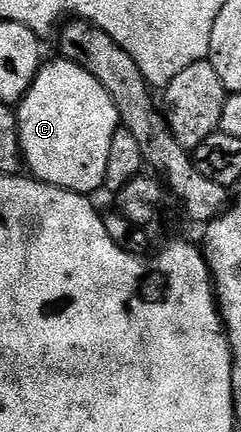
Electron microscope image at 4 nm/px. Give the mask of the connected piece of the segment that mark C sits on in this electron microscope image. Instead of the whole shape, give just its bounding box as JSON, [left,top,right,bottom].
[17,59,120,195]

